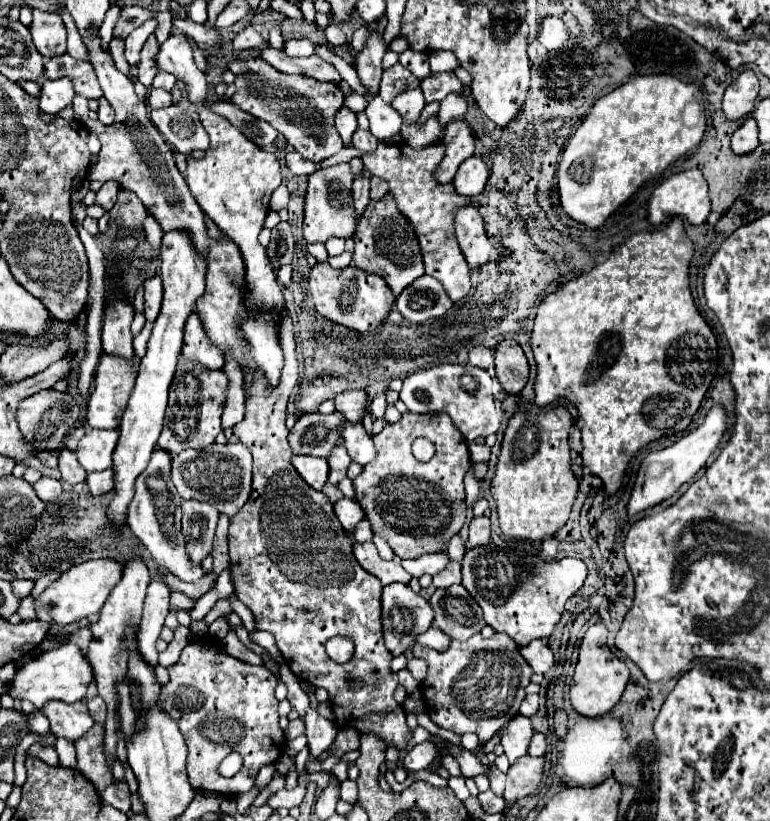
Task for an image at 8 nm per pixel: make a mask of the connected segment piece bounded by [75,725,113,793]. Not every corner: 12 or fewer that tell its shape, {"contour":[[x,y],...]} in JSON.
{"contour":[[101,725],[75,741],[77,769],[99,793],[113,783]]}

